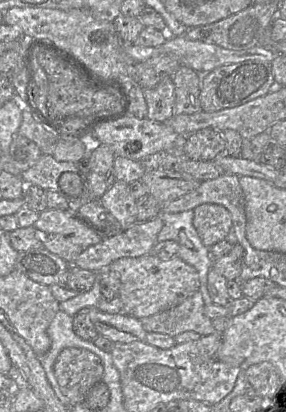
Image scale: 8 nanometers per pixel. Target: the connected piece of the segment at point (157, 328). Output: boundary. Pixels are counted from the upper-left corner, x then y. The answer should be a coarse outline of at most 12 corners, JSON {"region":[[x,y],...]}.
{"region":[[202,294],[141,318],[146,332],[215,332]]}

